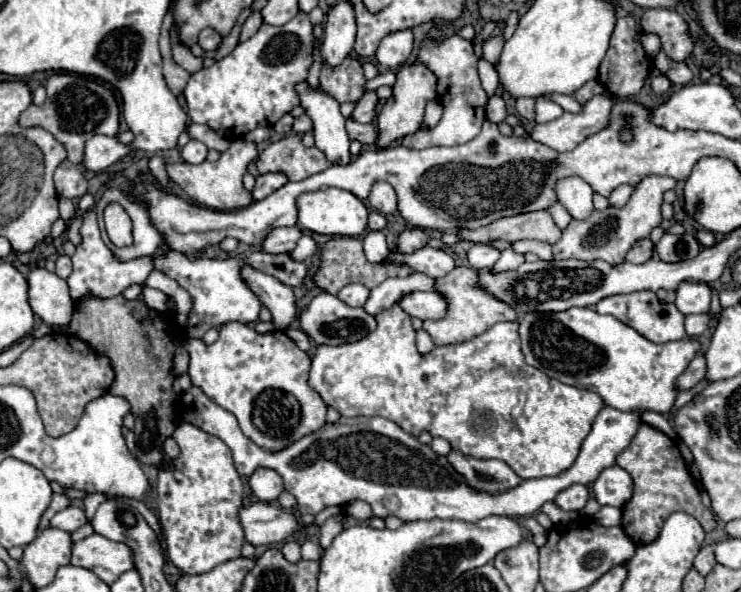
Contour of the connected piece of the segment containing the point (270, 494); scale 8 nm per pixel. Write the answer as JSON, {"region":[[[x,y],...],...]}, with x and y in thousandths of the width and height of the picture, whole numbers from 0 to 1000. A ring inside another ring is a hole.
{"region":[[[348,791],[337,804],[337,824],[354,848],[370,848],[375,834],[383,828],[381,804],[364,791]]]}

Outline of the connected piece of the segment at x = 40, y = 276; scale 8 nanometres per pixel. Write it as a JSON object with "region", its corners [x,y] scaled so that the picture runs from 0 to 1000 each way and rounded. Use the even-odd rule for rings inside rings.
{"region":[[[49,453],[38,463],[38,480],[46,530],[51,530],[65,551],[94,544],[94,534],[100,530],[100,507],[94,503],[89,473],[62,453]]]}

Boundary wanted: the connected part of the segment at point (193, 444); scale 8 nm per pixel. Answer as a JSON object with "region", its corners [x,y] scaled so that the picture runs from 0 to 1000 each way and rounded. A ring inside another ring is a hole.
{"region":[[[248,713],[238,723],[235,743],[243,753],[243,770],[213,791],[213,878],[219,885],[227,943],[251,970],[273,970],[324,939],[324,926],[329,919],[329,899],[321,882],[321,858],[327,855],[327,807],[316,791],[310,757],[297,740]]]}

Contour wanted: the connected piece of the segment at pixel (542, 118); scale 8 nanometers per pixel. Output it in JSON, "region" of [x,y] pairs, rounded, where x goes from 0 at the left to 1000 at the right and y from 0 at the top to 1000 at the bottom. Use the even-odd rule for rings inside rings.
{"region":[[[726,166],[723,169],[723,199],[721,199],[723,206],[742,206],[742,203],[756,199],[758,193],[761,189],[750,172],[745,172],[740,166]]]}

